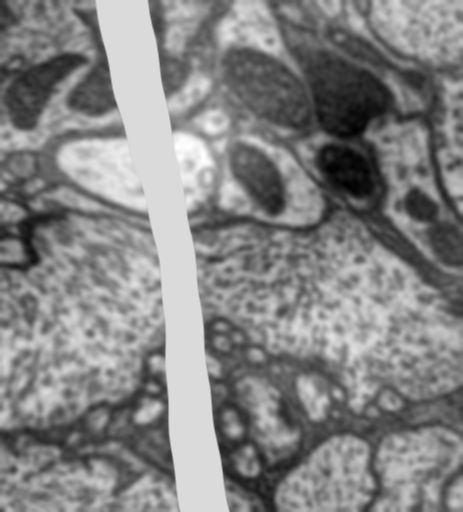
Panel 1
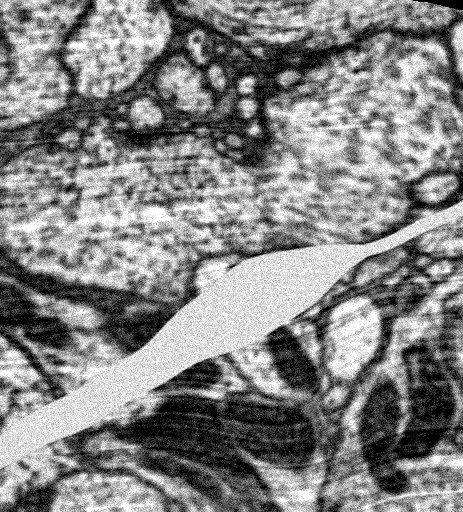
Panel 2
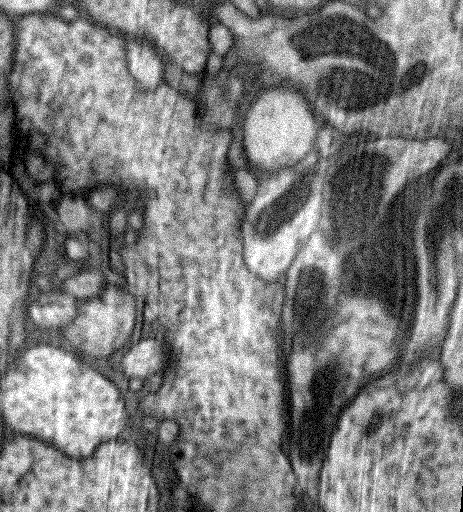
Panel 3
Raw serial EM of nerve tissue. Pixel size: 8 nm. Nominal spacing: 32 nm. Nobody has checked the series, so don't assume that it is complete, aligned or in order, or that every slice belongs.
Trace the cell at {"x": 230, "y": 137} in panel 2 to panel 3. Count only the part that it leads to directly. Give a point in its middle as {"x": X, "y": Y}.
{"x": 118, "y": 222}

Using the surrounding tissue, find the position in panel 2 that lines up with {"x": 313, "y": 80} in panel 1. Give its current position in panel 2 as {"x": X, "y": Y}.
{"x": 220, "y": 439}

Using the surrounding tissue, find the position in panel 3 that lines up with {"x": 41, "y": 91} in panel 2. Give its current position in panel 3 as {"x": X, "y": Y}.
{"x": 118, "y": 471}

